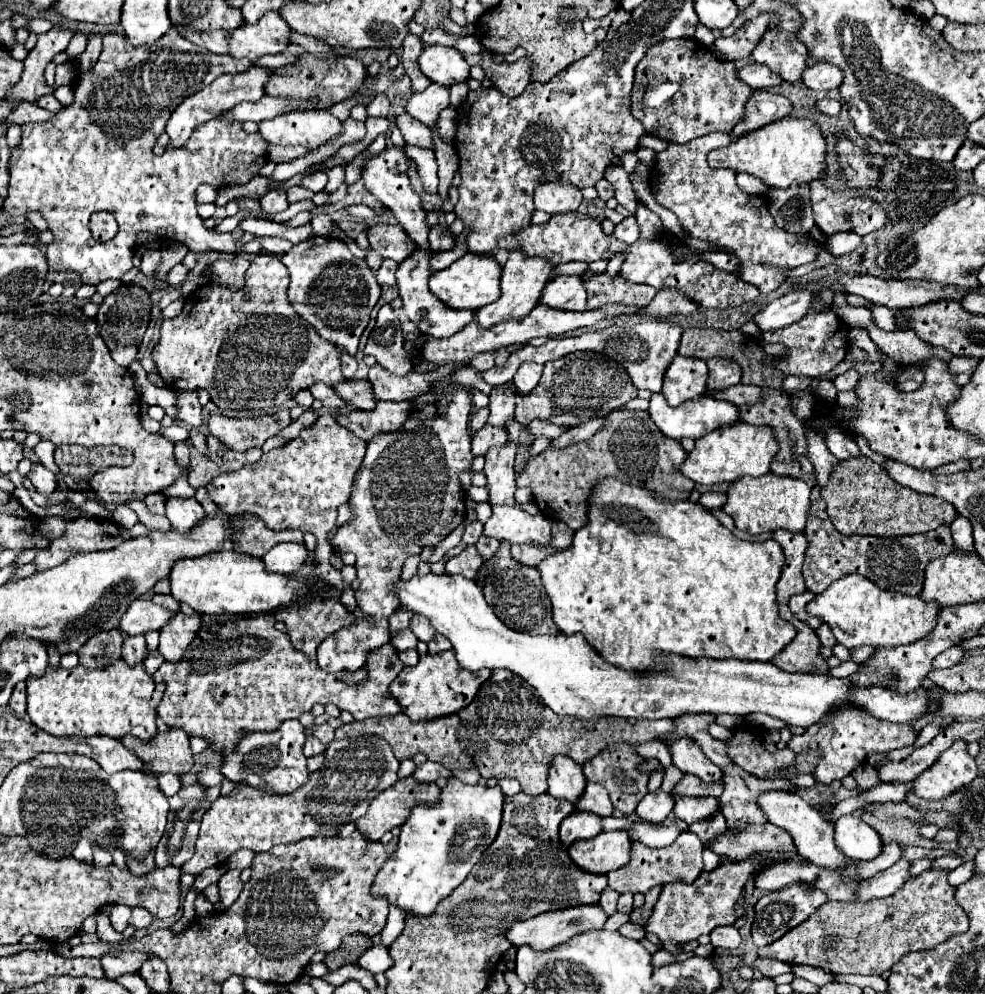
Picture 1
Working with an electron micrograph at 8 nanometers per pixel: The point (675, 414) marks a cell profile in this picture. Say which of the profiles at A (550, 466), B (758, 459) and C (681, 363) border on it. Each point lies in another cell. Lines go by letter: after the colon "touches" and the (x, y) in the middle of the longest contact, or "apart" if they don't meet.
A: touches (659, 430)
B: touches (717, 428)
C: touches (682, 403)

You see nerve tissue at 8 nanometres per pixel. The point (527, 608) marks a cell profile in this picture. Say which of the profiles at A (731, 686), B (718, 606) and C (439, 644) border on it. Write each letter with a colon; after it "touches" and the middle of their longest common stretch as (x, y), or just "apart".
A: touches (505, 623)
B: touches (549, 599)
C: apart

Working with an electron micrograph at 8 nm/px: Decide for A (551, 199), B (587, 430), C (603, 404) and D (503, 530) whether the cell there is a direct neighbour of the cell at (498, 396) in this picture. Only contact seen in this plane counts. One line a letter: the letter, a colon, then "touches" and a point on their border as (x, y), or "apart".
A: apart
B: apart
C: touches (514, 407)
D: apart

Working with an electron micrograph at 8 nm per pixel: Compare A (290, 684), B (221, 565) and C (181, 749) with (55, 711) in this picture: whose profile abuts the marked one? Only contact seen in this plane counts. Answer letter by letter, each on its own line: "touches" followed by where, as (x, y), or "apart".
A: touches (163, 692)
B: apart
C: touches (139, 738)

